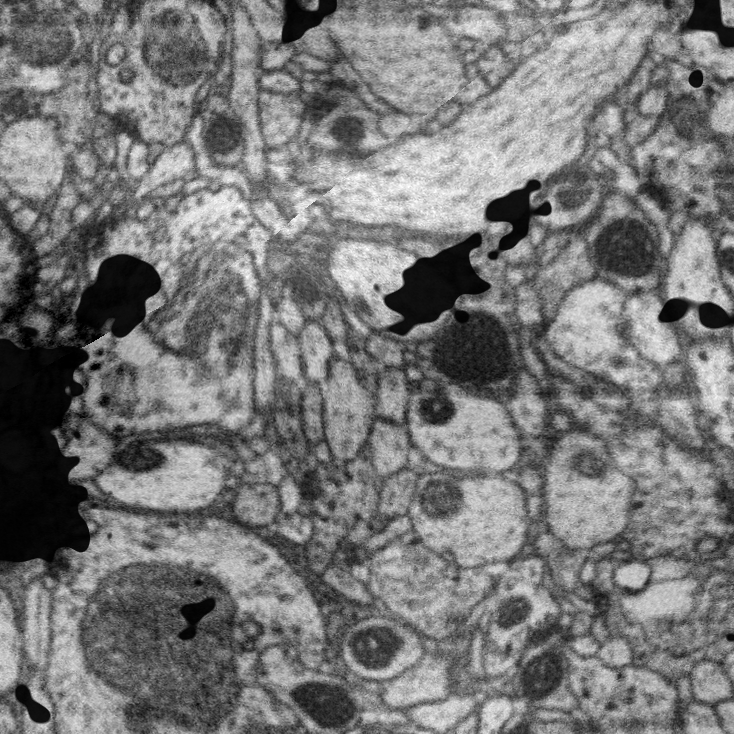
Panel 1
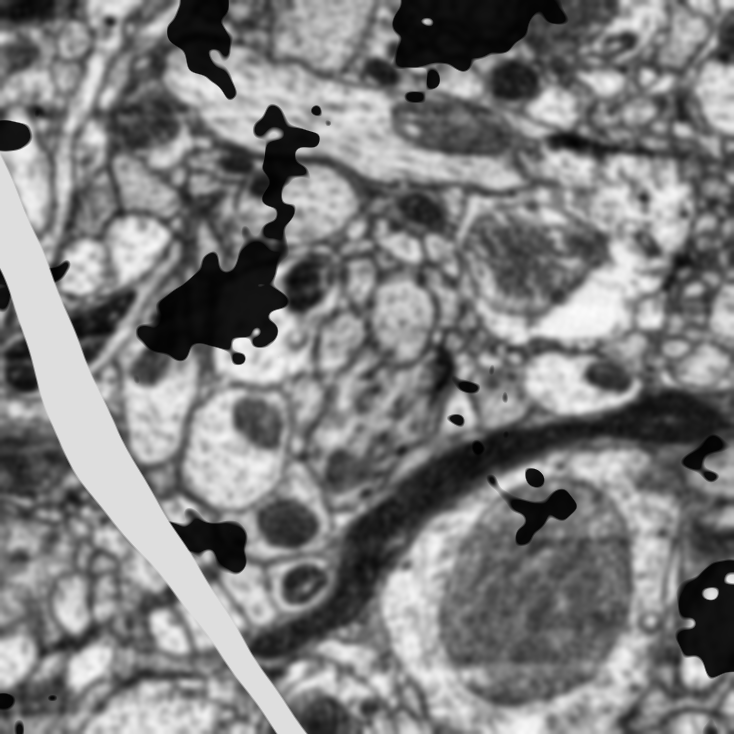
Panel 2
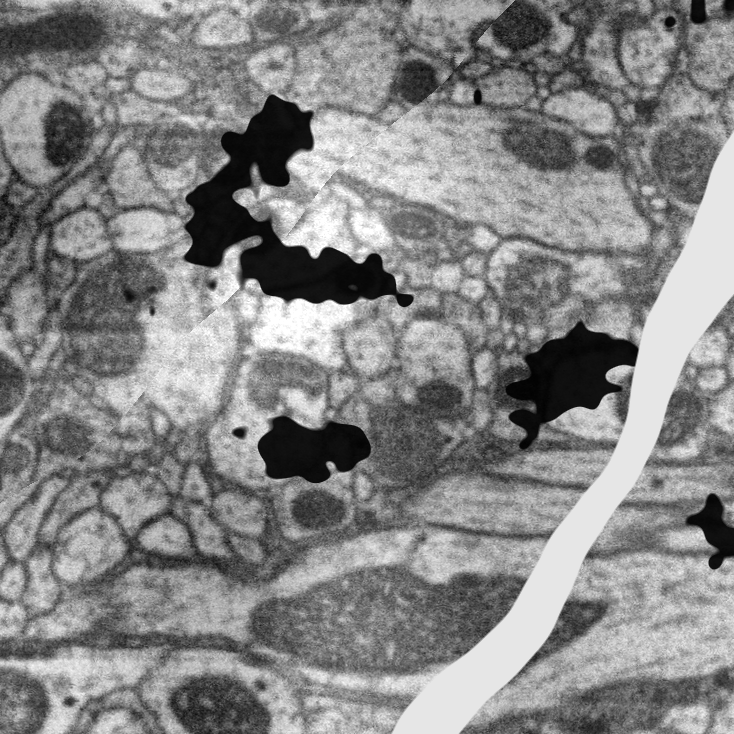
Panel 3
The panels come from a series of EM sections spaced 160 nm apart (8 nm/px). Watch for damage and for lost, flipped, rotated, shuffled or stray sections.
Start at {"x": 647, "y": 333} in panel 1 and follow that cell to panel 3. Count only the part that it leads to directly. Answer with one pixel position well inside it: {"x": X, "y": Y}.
{"x": 82, "y": 236}

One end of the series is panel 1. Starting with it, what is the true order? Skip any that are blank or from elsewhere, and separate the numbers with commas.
1, 2, 3

